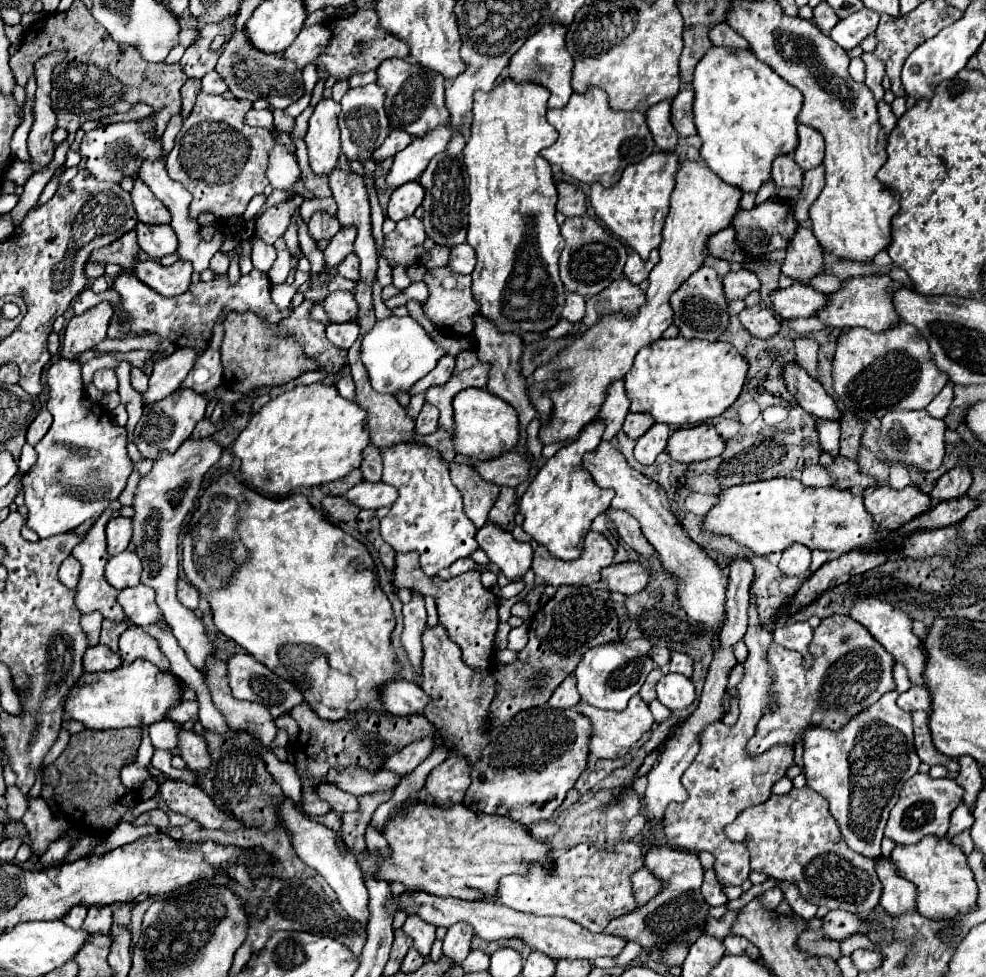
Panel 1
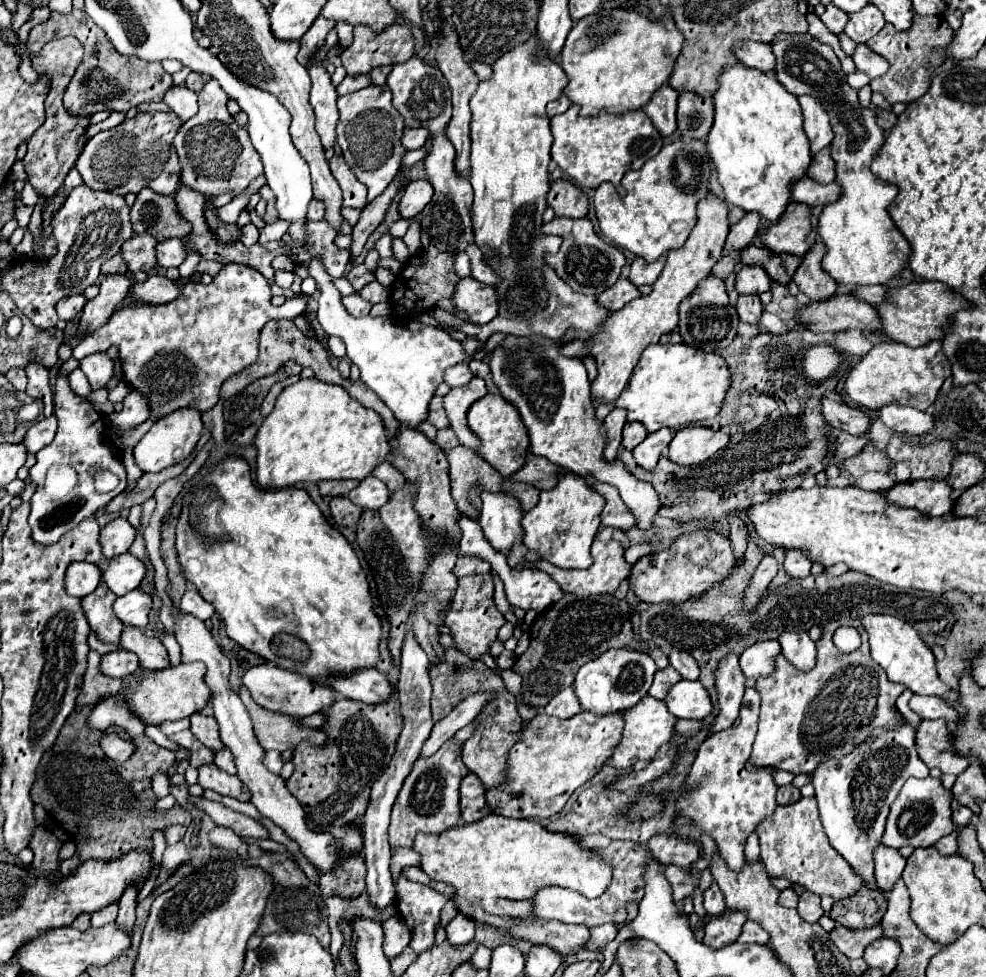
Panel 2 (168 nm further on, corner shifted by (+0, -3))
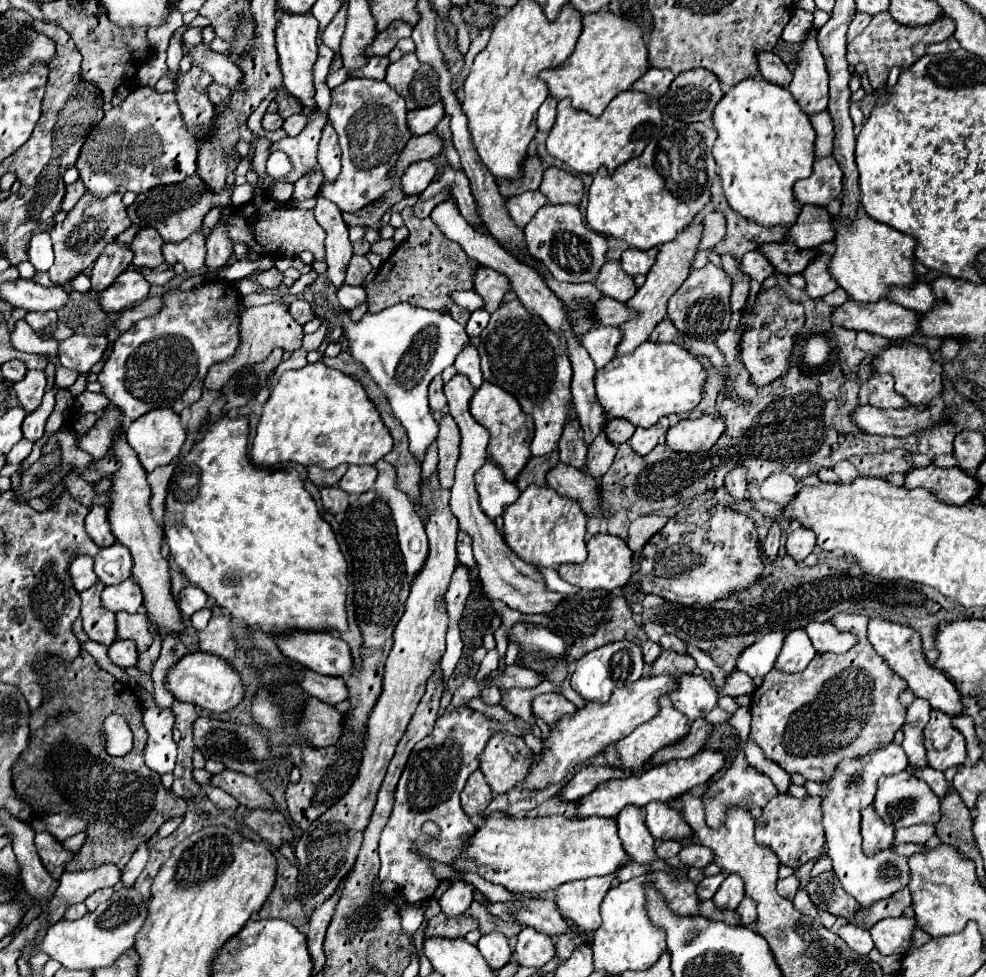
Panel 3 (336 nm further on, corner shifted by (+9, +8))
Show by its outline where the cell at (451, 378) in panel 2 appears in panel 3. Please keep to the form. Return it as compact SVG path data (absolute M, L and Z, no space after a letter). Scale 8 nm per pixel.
M467 346L467 348L455 358L455 364L453 364L453 366L457 368L459 374L469 376L469 380L471 380L471 384L473 384L475 388L481 386L483 374L481 374L481 368L479 368L479 352L477 352L477 348Z

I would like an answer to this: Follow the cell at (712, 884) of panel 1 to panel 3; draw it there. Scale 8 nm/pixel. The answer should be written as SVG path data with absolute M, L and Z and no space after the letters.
M715 874L715 876L703 878L703 880L697 884L697 896L699 896L699 900L711 900L713 894L717 892L717 888L721 886L721 882L723 882L725 878L727 878L727 876L723 876L723 874Z

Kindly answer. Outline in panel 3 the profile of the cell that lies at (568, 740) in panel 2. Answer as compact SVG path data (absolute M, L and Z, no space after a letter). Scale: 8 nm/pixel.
M643 676L631 686L617 688L611 694L609 702L605 704L587 702L583 708L577 708L573 714L561 716L555 724L549 726L549 736L543 740L543 752L533 754L531 772L527 772L525 780L519 786L527 784L527 788L531 790L543 790L551 784L559 784L573 766L591 760L593 756L601 754L603 748L629 736L639 724L651 720L659 710L657 698L661 694L671 692L675 684L677 684L677 676L653 676L653 678Z

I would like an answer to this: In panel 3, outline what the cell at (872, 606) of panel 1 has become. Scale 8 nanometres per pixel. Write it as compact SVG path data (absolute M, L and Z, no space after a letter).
M869 618L869 626L867 626L867 632L869 632L869 642L871 646L875 648L875 652L887 660L887 664L891 666L893 672L897 672L907 684L909 688L913 690L913 694L917 698L925 698L931 702L931 708L935 710L941 710L949 716L957 716L963 708L961 704L961 694L957 692L955 684L937 668L931 668L925 660L925 654L923 654L923 644L919 640L919 632L915 632L913 628L907 628L905 624L895 624L895 622L887 622L883 618Z

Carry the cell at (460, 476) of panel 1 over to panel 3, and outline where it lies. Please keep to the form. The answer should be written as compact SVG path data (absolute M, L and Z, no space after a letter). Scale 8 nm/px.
M445 414L439 424L437 444L439 444L439 482L441 488L449 490L453 484L453 474L455 474L455 464L459 460L459 444L461 444L459 428L449 414Z

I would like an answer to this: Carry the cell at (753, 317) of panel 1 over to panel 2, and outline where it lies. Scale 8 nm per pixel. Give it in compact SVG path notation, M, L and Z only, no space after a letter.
M740 295L738 303L736 303L736 311L738 311L738 317L742 323L756 325L762 315L760 297L758 295Z

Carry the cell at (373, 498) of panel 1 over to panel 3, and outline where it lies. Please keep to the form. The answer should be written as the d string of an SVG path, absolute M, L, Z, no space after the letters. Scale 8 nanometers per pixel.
M349 466L343 480L339 480L339 488L359 496L373 488L375 478L377 478L377 470L373 466Z

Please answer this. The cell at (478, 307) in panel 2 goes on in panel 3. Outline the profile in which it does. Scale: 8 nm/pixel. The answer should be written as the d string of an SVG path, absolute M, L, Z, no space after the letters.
M481 266L479 272L475 272L475 288L473 288L485 302L485 310L487 312L495 312L503 300L503 294L509 292L509 280L491 270L491 268L485 268Z

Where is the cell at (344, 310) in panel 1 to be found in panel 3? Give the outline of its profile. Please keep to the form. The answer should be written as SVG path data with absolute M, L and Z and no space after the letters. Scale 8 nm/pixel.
M343 284L337 290L337 300L339 300L339 304L345 310L353 310L355 306L365 302L365 290L361 286L347 286L347 284Z

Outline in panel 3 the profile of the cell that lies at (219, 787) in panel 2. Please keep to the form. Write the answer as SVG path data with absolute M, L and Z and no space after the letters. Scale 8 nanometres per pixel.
M223 770L219 774L211 776L211 784L223 788L227 794L239 800L239 804L245 804L249 810L251 808L269 808L275 810L273 798L261 788L257 778L235 772L235 770Z

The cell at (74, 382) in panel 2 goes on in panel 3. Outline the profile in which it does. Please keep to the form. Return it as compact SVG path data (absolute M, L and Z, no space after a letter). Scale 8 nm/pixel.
M24 319L16 322L15 329L11 333L11 343L17 350L25 353L52 356L57 356L59 346L59 342L55 339L39 338Z

